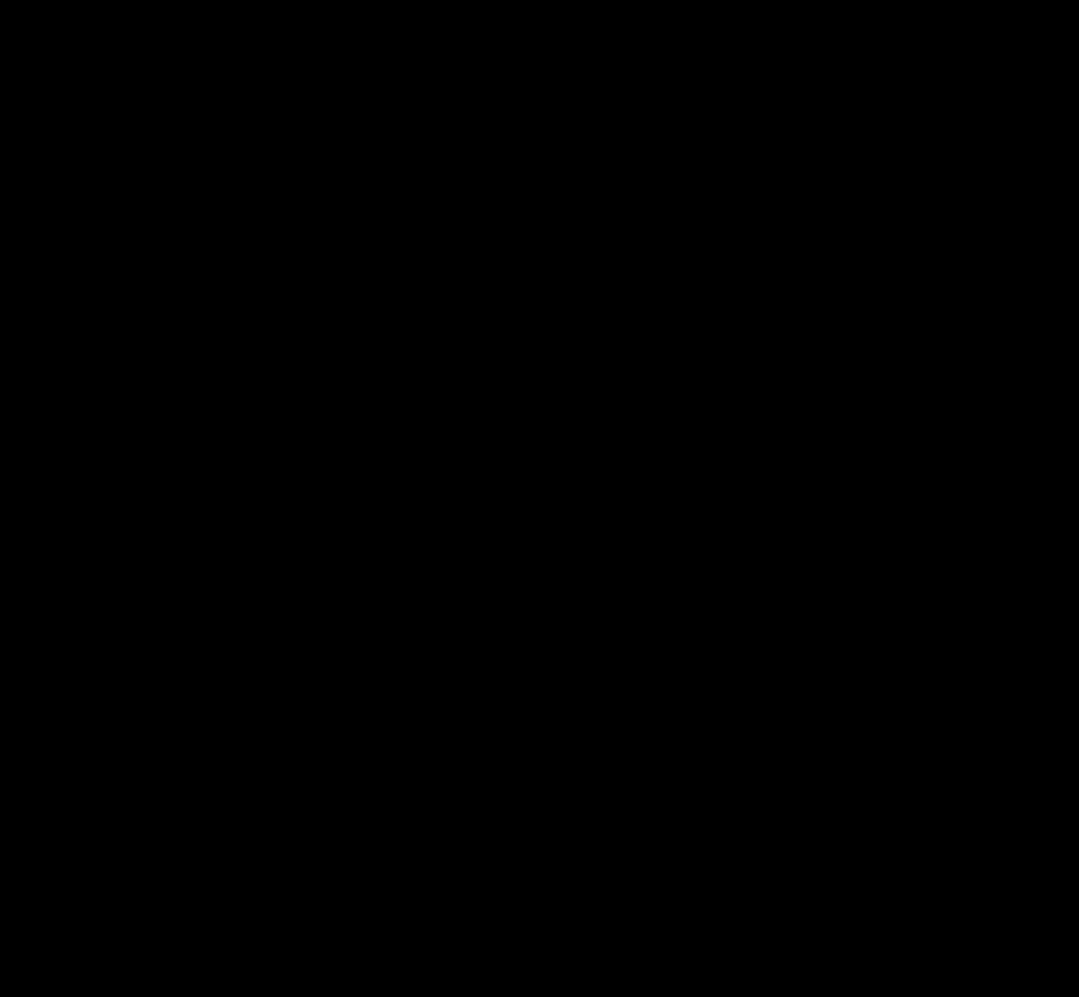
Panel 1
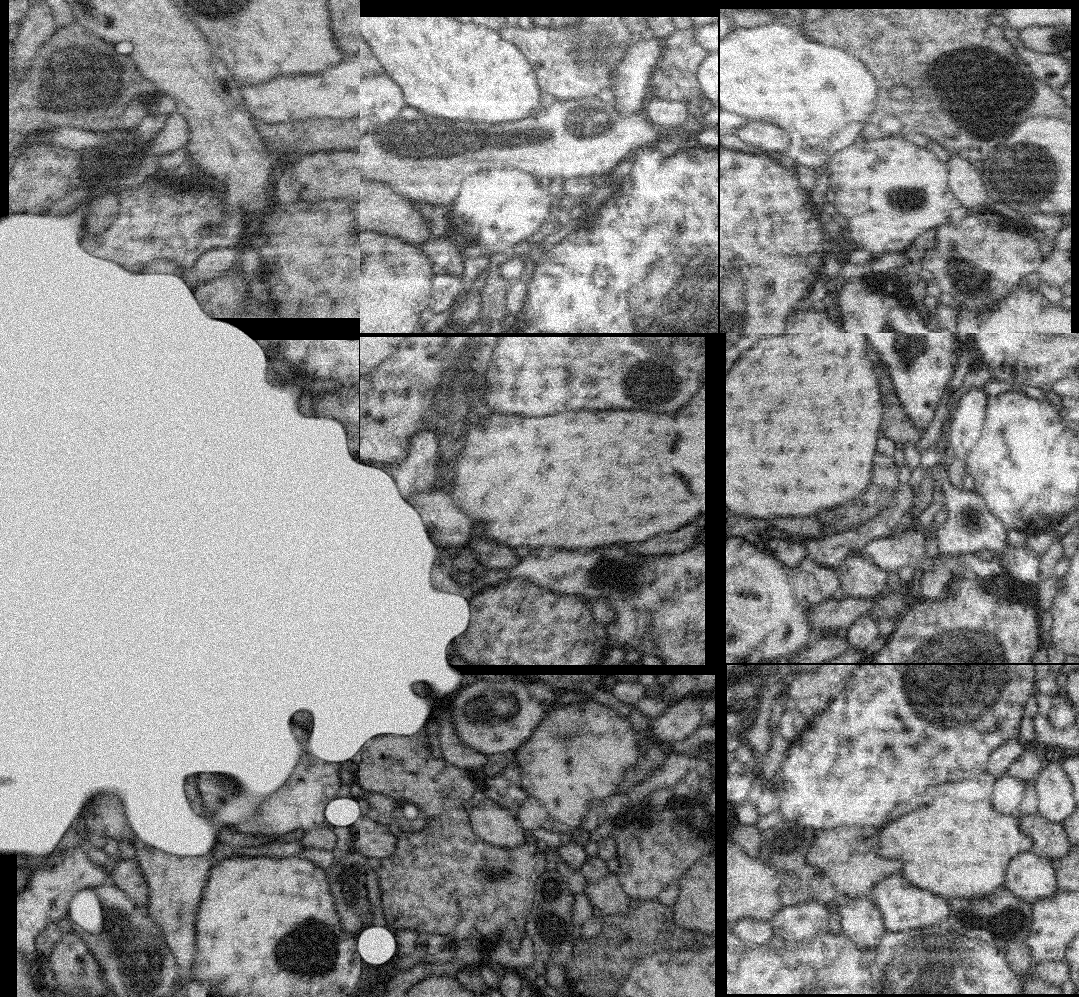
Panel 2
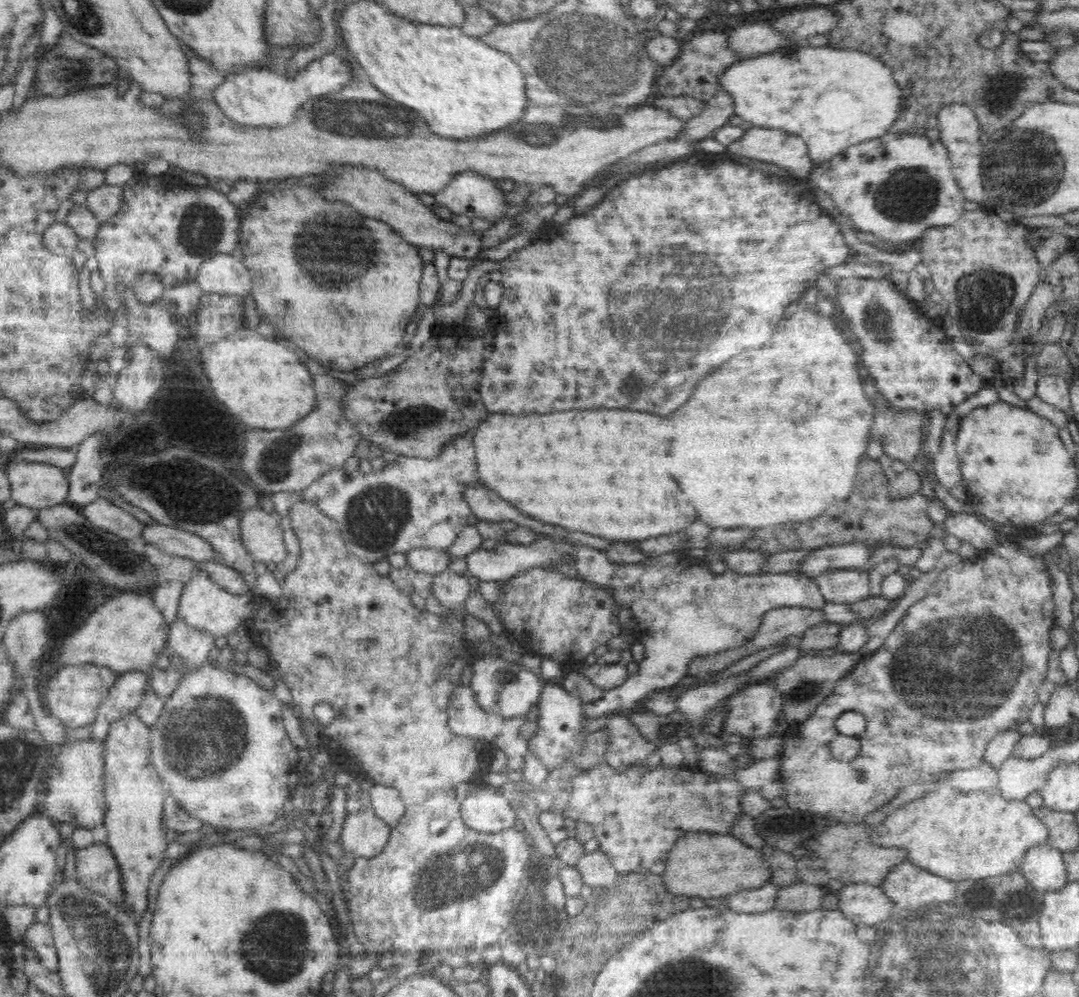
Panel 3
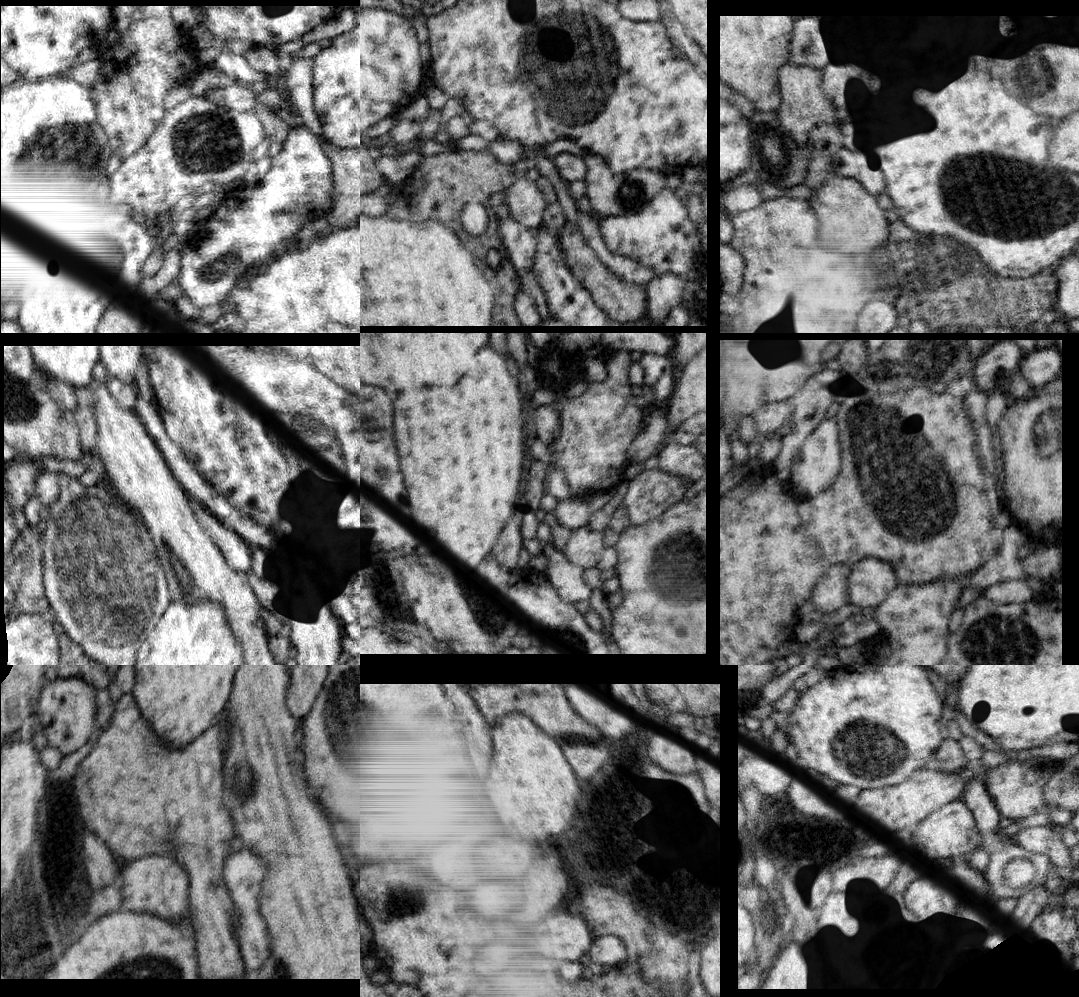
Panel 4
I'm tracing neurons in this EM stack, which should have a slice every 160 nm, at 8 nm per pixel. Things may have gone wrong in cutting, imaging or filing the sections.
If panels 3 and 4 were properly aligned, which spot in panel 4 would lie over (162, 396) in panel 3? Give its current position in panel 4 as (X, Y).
(602, 898)

